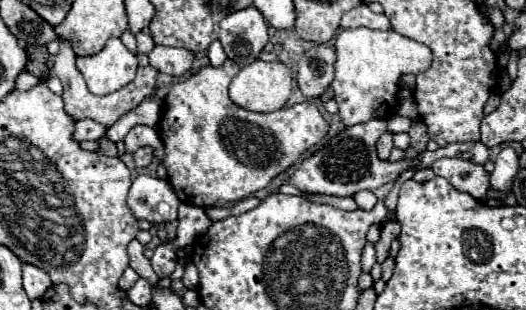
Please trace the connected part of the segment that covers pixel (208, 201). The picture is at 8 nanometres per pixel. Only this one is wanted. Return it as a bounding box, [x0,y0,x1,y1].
[160,59,328,207]

